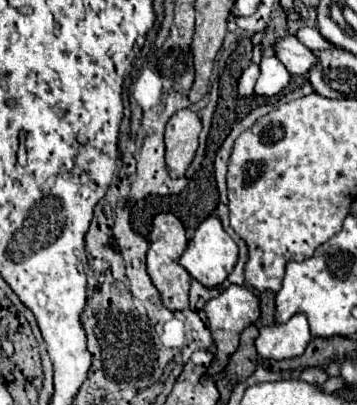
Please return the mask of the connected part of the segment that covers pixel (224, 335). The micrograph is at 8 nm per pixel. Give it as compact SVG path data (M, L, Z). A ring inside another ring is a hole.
M228 286L224 292L220 292L218 298L212 298L210 302L206 302L204 312L208 316L208 324L210 324L210 332L214 338L214 362L210 364L210 376L216 376L218 372L224 370L224 366L228 364L228 358L236 352L238 348L238 336L240 332L254 324L260 318L260 306L258 306L258 298L244 286Z

